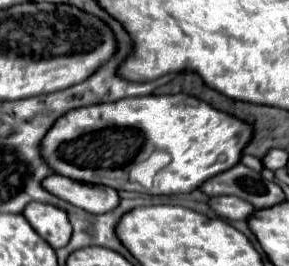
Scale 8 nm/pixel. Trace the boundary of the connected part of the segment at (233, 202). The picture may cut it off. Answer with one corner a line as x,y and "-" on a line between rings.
216,197
216,199
210,199
208,205
214,209
218,217
224,217
230,221
246,221
250,219
252,211
256,211
248,201
240,197

